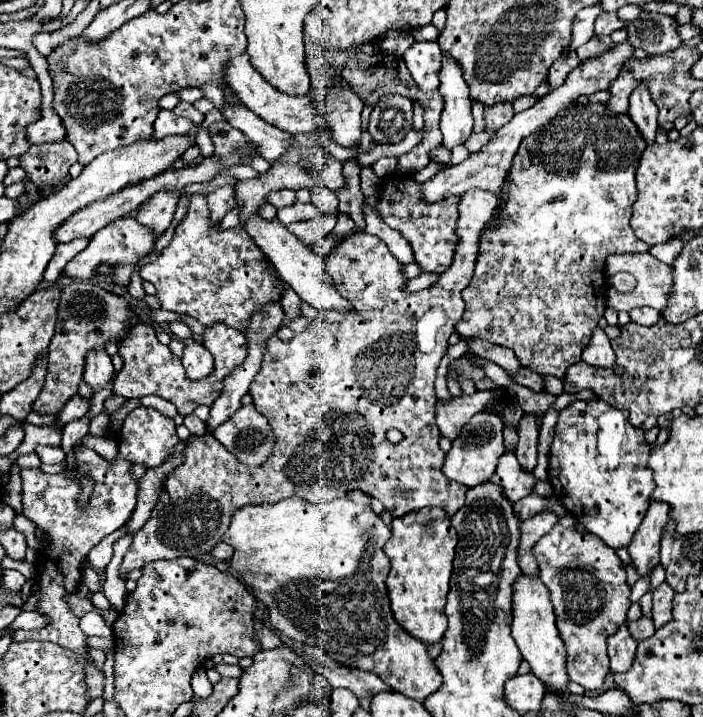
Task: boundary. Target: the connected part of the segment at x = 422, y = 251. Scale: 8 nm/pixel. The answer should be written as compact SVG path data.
M392 174L380 182L378 194L378 212L382 220L402 232L414 250L414 260L422 266L424 272L444 272L454 260L454 248L458 246L456 220L458 220L458 202L460 196L450 196L440 202L424 202L422 184L412 178L414 174Z

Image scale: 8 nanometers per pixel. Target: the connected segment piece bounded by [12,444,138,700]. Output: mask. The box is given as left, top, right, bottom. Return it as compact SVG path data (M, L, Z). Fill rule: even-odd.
M78 444L74 446L76 470L72 474L46 474L40 468L26 468L20 472L22 476L22 512L28 520L32 520L42 532L44 542L36 552L36 574L34 574L34 596L38 596L36 612L48 618L48 624L40 630L16 630L12 632L14 642L24 640L40 640L54 642L62 648L68 648L84 658L84 680L86 680L86 698L96 700L104 692L104 672L96 668L88 652L86 634L80 630L80 618L72 612L68 604L68 596L78 592L82 582L82 564L86 562L88 552L108 534L118 530L132 514L136 506L136 490L138 484L130 476L130 462L118 456L116 462L106 462L94 450ZM84 478L94 480L94 492L86 506L78 504L78 496L82 492L80 482Z

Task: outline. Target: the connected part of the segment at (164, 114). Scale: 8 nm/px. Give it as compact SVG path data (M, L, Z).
M160 110L158 118L154 122L152 140L162 140L166 136L182 136L182 134L188 134L192 128L194 128L194 124L188 118L180 118L168 110Z

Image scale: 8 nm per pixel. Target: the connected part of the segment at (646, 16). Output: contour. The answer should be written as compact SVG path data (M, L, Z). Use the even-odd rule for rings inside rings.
M644 12L636 22L628 26L628 40L634 48L642 48L650 56L656 56L680 48L682 40L678 38L676 28L678 26L672 16Z

